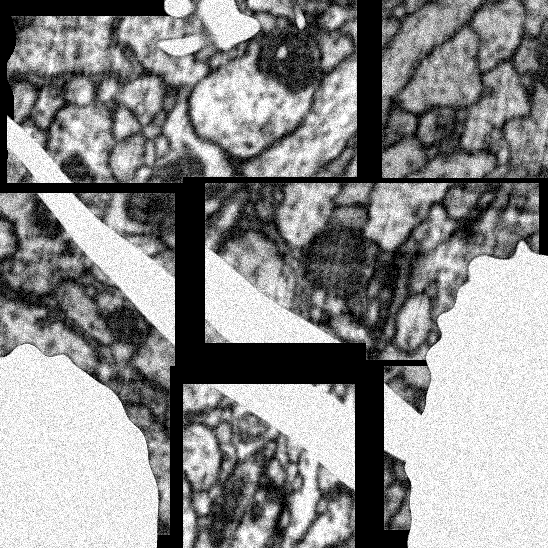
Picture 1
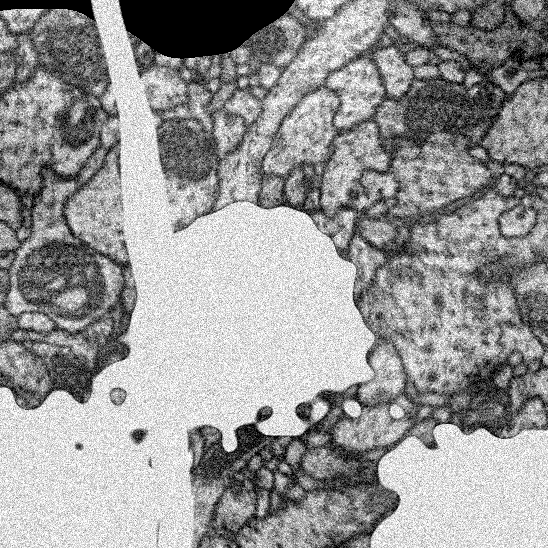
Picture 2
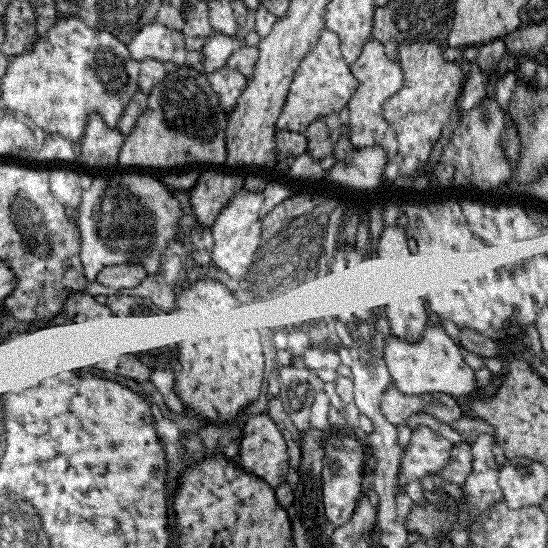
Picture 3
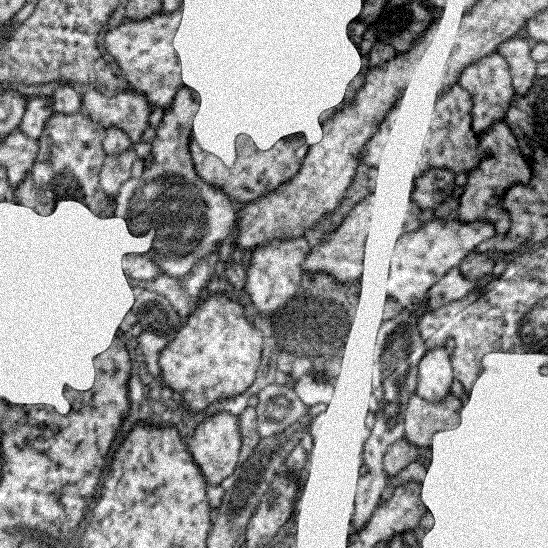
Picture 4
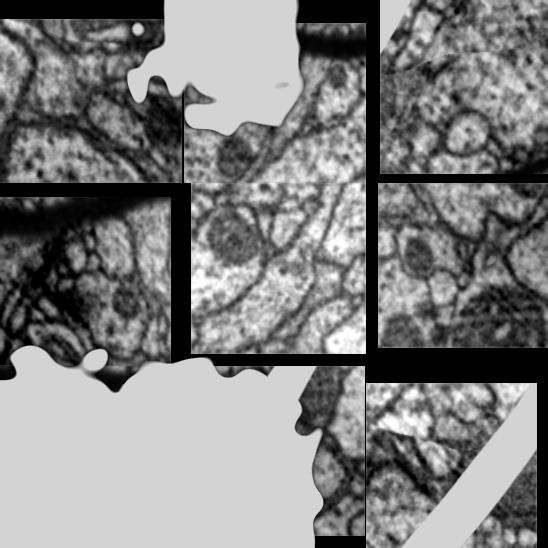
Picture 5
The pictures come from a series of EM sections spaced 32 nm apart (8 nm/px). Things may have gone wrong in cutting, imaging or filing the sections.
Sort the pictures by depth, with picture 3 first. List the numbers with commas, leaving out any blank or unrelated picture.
3, 1, 4, 2, 5

